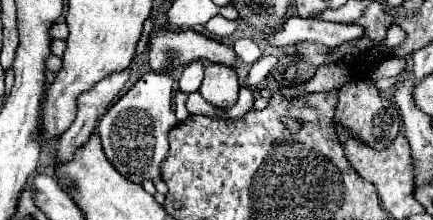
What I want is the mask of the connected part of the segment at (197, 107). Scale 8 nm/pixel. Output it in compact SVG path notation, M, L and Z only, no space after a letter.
M200 92L188 94L186 108L188 108L190 114L204 114L204 116L210 116L210 118L224 118L224 110L218 110L218 108L214 108L214 106L210 106L210 104L200 96Z

